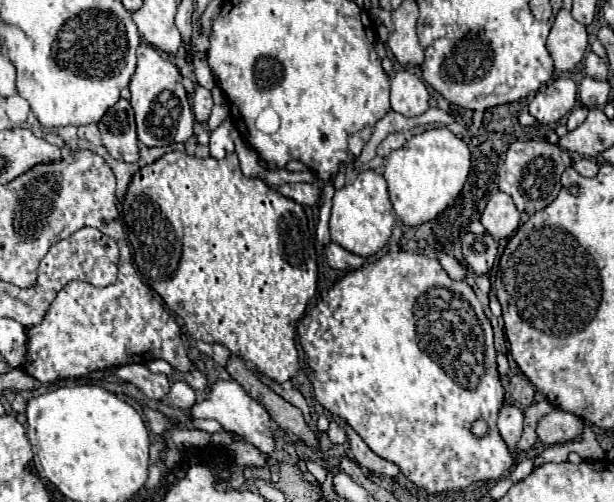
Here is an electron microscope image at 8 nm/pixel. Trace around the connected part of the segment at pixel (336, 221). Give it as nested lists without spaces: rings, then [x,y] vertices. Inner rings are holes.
[[[372,170],[356,174],[352,184],[336,190],[332,198],[332,218],[330,218],[330,240],[342,244],[348,252],[362,258],[374,256],[386,246],[394,228],[394,208],[388,198],[388,188],[384,186],[384,176]]]

